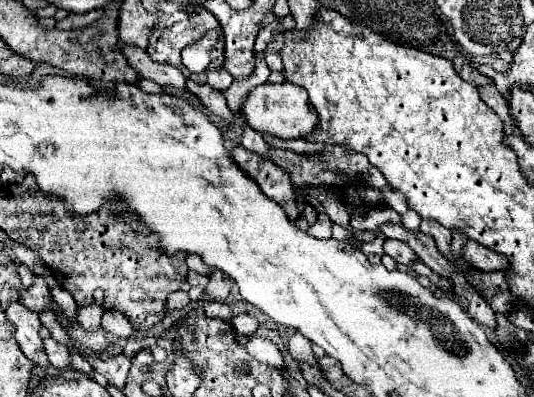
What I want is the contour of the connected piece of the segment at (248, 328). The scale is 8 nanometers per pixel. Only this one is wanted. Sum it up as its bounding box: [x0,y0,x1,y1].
[231,314,259,337]

